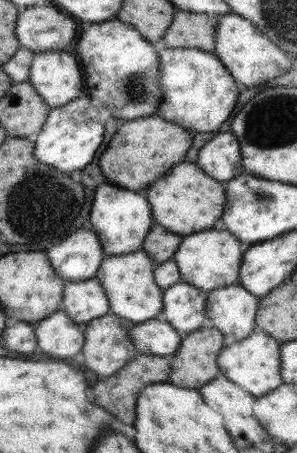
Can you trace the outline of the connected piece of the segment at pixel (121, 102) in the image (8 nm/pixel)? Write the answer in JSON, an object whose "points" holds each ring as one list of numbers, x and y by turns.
{"points":[[118,20,89,25,79,35,73,55,82,69,82,82,88,97,99,99,117,119,132,120,153,115,161,101,161,92,158,88,158,54,155,55,151,44,143,41,135,28]]}

